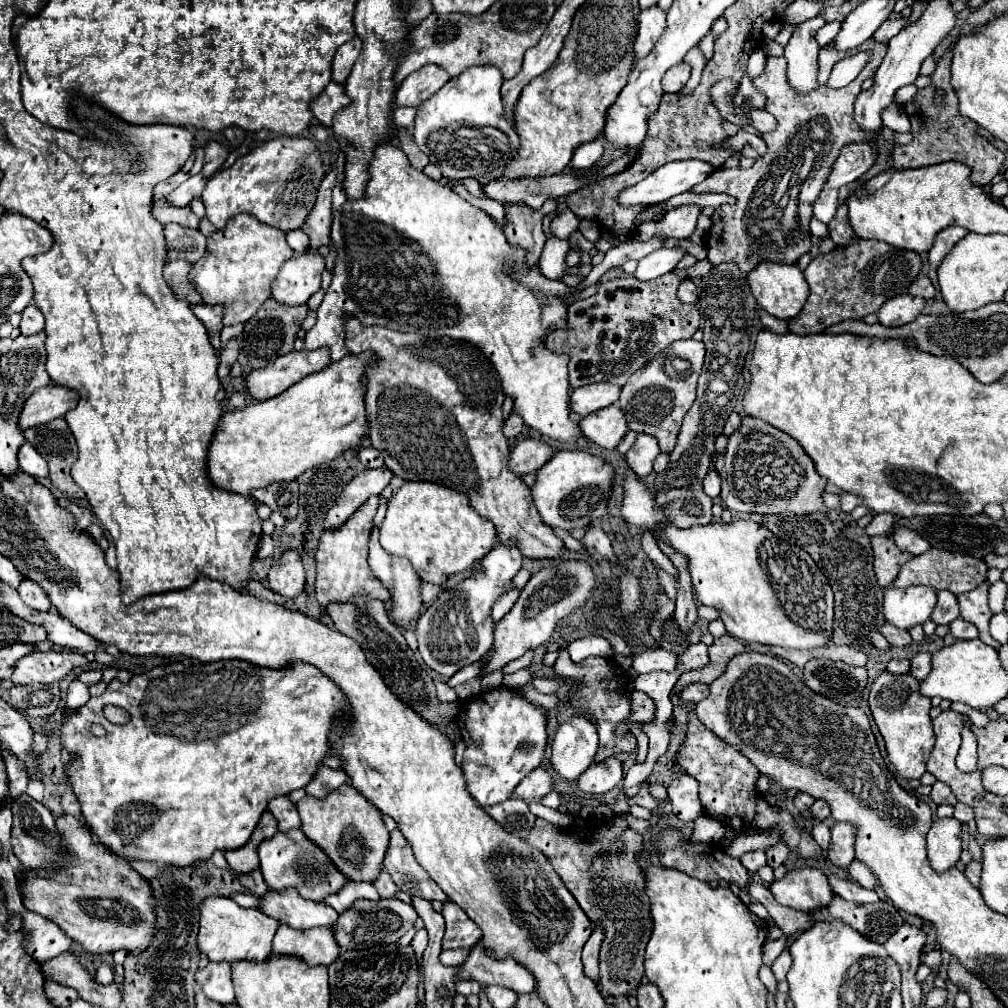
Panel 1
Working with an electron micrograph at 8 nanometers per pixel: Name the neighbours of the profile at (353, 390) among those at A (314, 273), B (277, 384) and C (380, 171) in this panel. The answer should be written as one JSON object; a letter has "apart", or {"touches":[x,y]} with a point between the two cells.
{"A":"apart","B":{"touches":[296,383]},"C":{"touches":[341,358]}}

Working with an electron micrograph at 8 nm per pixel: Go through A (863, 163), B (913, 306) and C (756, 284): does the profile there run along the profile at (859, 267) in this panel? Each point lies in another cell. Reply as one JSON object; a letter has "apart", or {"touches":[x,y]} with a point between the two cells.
{"A":"apart","B":{"touches":[890,299]},"C":{"touches":[807,296]}}

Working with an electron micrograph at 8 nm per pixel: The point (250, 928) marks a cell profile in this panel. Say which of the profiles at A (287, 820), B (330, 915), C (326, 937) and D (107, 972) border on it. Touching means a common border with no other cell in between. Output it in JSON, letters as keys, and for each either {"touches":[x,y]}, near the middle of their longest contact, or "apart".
{"A":"apart","B":{"touches":[269,915]},"C":{"touches":[273,938]},"D":"apart"}

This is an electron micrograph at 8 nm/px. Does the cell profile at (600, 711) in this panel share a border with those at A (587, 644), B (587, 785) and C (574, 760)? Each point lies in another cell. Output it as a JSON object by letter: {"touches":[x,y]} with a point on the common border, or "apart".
{"A":{"touches":[585,658]},"B":{"touches":[604,759]},"C":{"touches":[595,731]}}

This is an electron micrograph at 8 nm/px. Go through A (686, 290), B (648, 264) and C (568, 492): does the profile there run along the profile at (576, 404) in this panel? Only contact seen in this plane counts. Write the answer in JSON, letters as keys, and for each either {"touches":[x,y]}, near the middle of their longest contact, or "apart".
{"A":"apart","B":"apart","C":"apart"}

